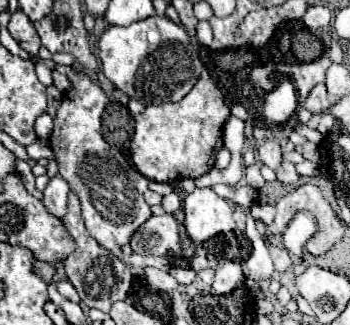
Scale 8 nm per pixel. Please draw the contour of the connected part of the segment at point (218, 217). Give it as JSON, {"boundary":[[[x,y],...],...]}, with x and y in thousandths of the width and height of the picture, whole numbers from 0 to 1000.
{"boundary":[[[603,575],[557,582],[523,618],[529,705],[551,748],[580,748],[637,711],[666,711],[666,631]]]}

